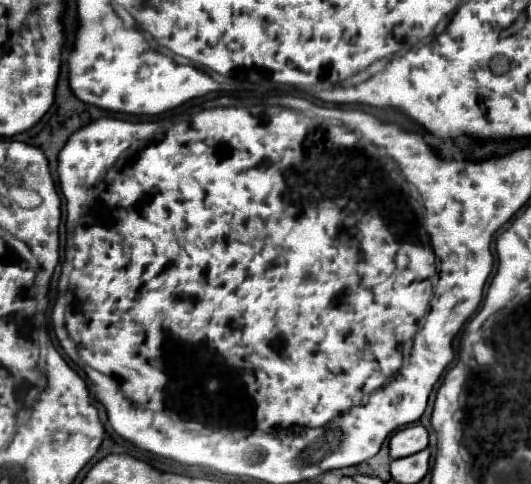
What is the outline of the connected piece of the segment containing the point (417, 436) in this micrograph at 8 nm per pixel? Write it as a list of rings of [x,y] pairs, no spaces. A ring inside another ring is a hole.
[[[407,426],[397,430],[389,440],[389,456],[391,458],[405,458],[417,454],[427,448],[427,430],[423,426]]]

